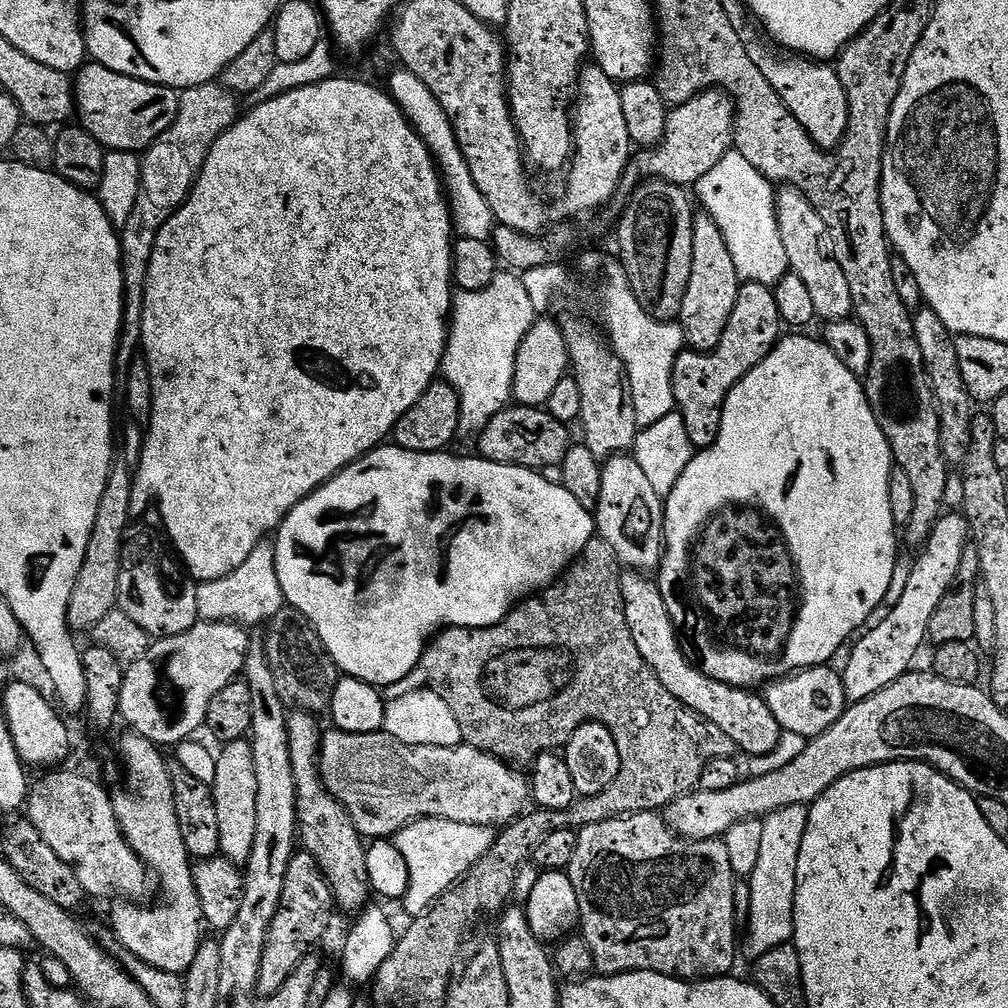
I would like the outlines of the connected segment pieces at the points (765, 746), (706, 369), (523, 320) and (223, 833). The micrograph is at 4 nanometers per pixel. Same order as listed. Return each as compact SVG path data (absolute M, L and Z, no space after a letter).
M624 570L620 574L620 585L626 622L630 626L634 646L638 646L638 652L642 658L646 658L650 670L654 670L658 682L662 682L662 686L666 686L666 690L670 690L678 702L697 712L703 720L718 726L718 730L722 730L722 734L726 734L726 738L730 738L730 742L734 742L741 753L745 752L745 757L768 755L775 750L782 729L774 714L770 714L770 706L764 701L763 695L718 682L707 676L703 668L688 661L680 645L677 626L670 618L670 610L666 610L666 598L662 598L659 583L643 572Z
M744 282L740 285L734 314L730 314L730 322L726 322L726 334L722 334L722 342L718 342L716 349L713 352L685 350L680 353L680 357L674 362L674 374L672 375L674 398L676 399L676 411L686 422L686 434L690 434L693 449L708 448L718 438L718 430L722 426L724 403L730 390L734 390L734 386L738 386L738 382L742 382L742 378L746 378L746 374L750 374L750 370L754 370L754 366L758 366L758 362L767 358L772 349L780 343L782 339L780 328L782 329L782 321L775 291L767 284Z
M512 270L496 273L486 290L457 291L452 297L448 345L442 376L460 399L460 432L478 434L503 408L513 403L512 387L522 338L538 318L536 304L521 277Z
M247 739L223 745L216 756L212 793L218 809L220 855L230 862L247 865L250 850L254 850L254 834L258 827L258 774L254 774L254 750Z

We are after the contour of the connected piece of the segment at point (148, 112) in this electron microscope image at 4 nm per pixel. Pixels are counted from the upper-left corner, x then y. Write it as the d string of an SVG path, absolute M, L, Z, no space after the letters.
M95 62L85 63L74 80L79 123L105 150L143 153L176 121L180 92L130 78Z

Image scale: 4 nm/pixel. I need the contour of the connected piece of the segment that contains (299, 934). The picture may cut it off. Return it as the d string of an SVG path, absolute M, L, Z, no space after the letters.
M297 851L286 872L278 913L274 916L274 922L270 922L270 934L266 940L256 987L261 997L273 996L275 992L282 990L282 986L286 986L286 978L290 978L290 974L298 970L304 957L315 949L312 947L327 934L334 914L336 915L336 907L333 890L321 874L317 860L309 852Z

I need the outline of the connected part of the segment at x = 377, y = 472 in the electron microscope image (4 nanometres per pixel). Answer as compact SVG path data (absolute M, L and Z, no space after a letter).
M395 446L372 449L321 486L290 510L274 536L278 582L287 607L297 608L314 626L330 658L344 676L353 676L367 684L396 684L421 667L424 649L446 628L489 628L507 618L521 600L535 596L556 583L597 535L593 513L570 494L564 485L547 480L547 475L530 468L499 464L473 456L451 456L451 451L411 452Z

